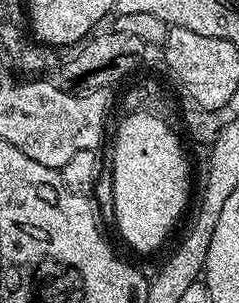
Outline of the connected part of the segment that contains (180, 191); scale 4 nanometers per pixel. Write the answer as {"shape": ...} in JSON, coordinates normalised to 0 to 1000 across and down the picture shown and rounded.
{"shape":[[[531,373],[510,383],[498,422],[481,432],[481,488],[456,512],[456,604],[464,591],[464,657],[481,667],[481,736],[498,746],[498,776],[565,828],[649,828],[699,789],[699,772],[732,749],[732,733],[766,710],[766,693],[782,683],[782,653],[799,644],[799,564],[782,554],[782,512],[766,502],[766,485],[749,475],[749,459],[732,449],[732,432],[695,406],[695,389],[661,376],[615,373]]]}

